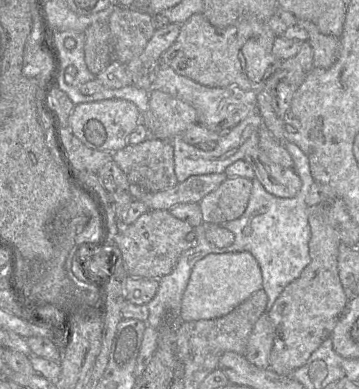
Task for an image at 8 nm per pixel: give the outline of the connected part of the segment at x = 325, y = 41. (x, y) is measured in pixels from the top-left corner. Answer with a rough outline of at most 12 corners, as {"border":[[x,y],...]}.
{"border":[[308,20],[296,25],[308,33],[317,68],[331,67],[339,38],[323,34]]}

